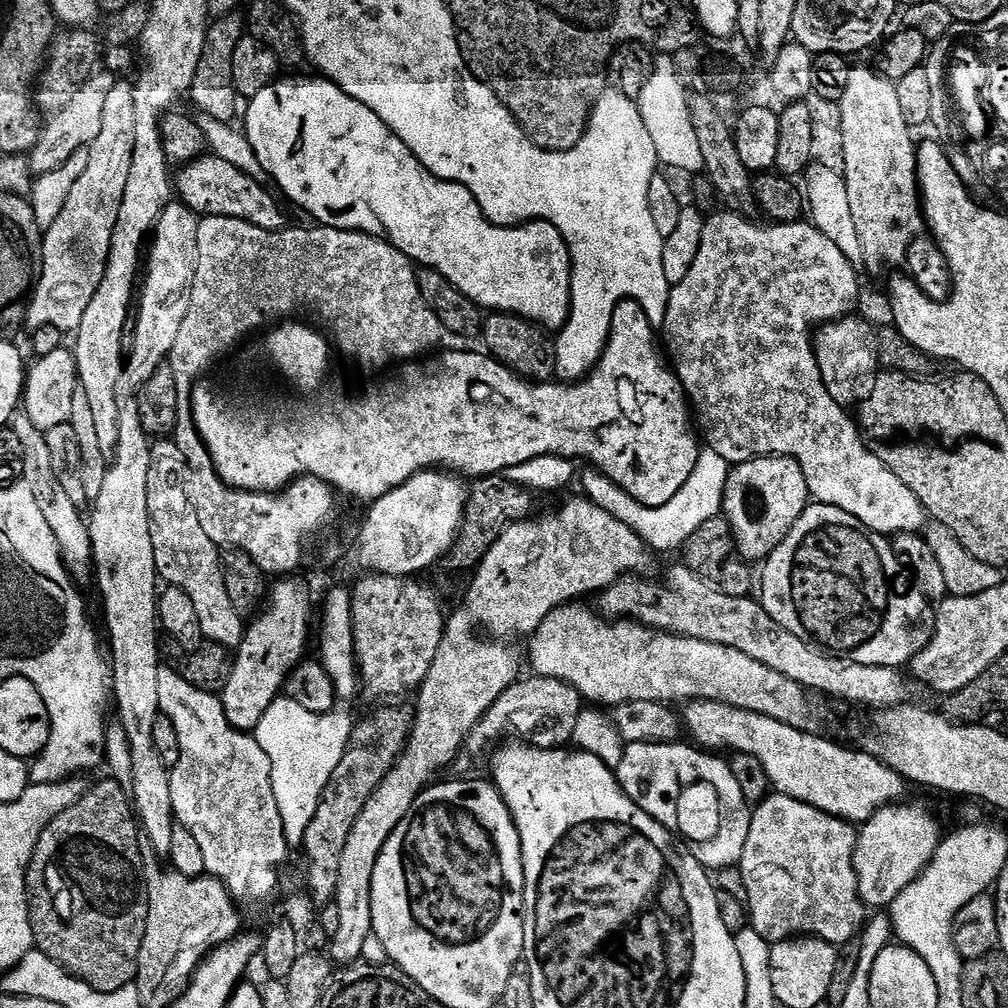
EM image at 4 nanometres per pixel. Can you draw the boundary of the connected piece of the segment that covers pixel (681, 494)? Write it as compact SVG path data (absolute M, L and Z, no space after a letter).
M705 447L694 466L694 474L690 474L686 486L682 486L682 490L678 490L678 494L674 494L674 498L670 498L666 506L657 508L642 506L642 502L630 498L626 490L619 488L605 472L599 470L588 470L585 476L583 473L579 477L578 484L584 487L582 492L587 499L594 501L602 510L606 510L606 514L626 522L626 526L630 526L630 530L637 532L653 553L679 553L690 538L690 534L694 534L694 530L698 530L702 522L710 522L710 518L721 515L729 471L728 460L722 458L722 454L718 454L713 448Z

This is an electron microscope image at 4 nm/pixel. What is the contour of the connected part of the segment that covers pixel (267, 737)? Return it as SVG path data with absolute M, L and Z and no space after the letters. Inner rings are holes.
M278 698L262 714L254 733L258 746L266 750L272 763L272 785L274 798L278 798L278 810L282 814L282 826L289 849L296 850L303 845L306 830L318 810L324 788L330 782L342 754L346 754L348 740L352 736L354 720L344 712L333 710L314 714L298 702Z

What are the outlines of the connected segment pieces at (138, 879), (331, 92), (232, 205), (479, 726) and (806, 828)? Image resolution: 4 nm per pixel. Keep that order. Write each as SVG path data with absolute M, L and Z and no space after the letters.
M105 778L101 784L93 783L88 791L74 806L70 806L62 814L58 814L42 830L36 843L36 853L28 863L26 875L28 877L28 909L30 922L36 939L35 947L45 952L54 962L58 962L71 976L76 976L99 992L113 992L122 990L133 983L138 970L138 954L142 950L142 938L146 938L146 918L148 917L148 890L146 887L146 859L140 853L142 844L142 829L138 823L138 816L134 811L134 804L130 799L130 792L125 785L111 778Z
M277 78L270 86L266 86L266 90L258 90L258 94L254 94L247 101L248 113L244 116L242 131L248 137L250 146L254 146L254 154L258 154L258 162L262 162L265 177L269 181L272 179L271 183L281 193L284 191L302 211L309 212L316 219L313 221L317 225L325 228L341 228L347 232L368 232L372 236L383 236L389 244L402 250L402 254L406 254L417 265L438 270L438 274L445 276L453 286L462 290L462 294L466 294L466 298L479 304L481 309L492 312L510 312L513 316L521 316L523 320L533 320L545 330L563 328L564 323L568 321L568 311L572 308L572 256L568 252L568 243L560 231L547 220L533 220L527 224L517 224L515 228L503 228L497 224L491 224L480 209L480 204L474 198L474 194L470 194L466 186L449 180L440 180L424 168L419 158L404 145L402 138L398 138L398 134L394 134L390 126L386 126L386 122L382 122L382 118L374 114L374 110L350 98L350 94L343 92L332 81L323 78L315 79L283 80L283 78Z
M206 154L201 160L183 165L179 172L180 177L177 175L174 180L175 191L183 204L197 217L242 219L268 231L278 231L285 227L284 208L276 201L277 193L271 187L263 188L265 185L261 181L250 178L250 174L238 170L238 166Z
M532 674L529 677L529 680L517 679L515 684L505 690L502 698L498 698L498 702L486 710L484 717L468 733L466 752L480 756L488 747L491 749L497 742L503 741L507 724L520 735L517 737L523 738L533 748L564 748L571 741L574 726L582 711L580 692L574 686L549 676Z
M770 794L761 804L755 805L746 850L742 850L738 865L746 882L746 907L751 928L762 934L769 945L804 937L843 946L849 940L857 939L866 923L866 905L858 894L858 878L854 870L857 835L857 825L789 796Z

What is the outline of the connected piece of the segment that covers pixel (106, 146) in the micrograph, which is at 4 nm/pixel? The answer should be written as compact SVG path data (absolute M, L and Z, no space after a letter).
M118 82L114 90L110 90L102 113L102 130L98 138L87 145L90 162L82 178L74 182L74 190L70 190L70 198L66 200L66 206L62 206L58 222L46 229L42 267L30 296L29 329L58 326L62 333L75 333L74 326L82 320L82 314L86 314L86 306L90 306L92 296L106 274L106 253L112 244L118 210L126 194L130 162L134 162L134 142L138 138L138 110L134 104L134 92L135 87L124 82Z

